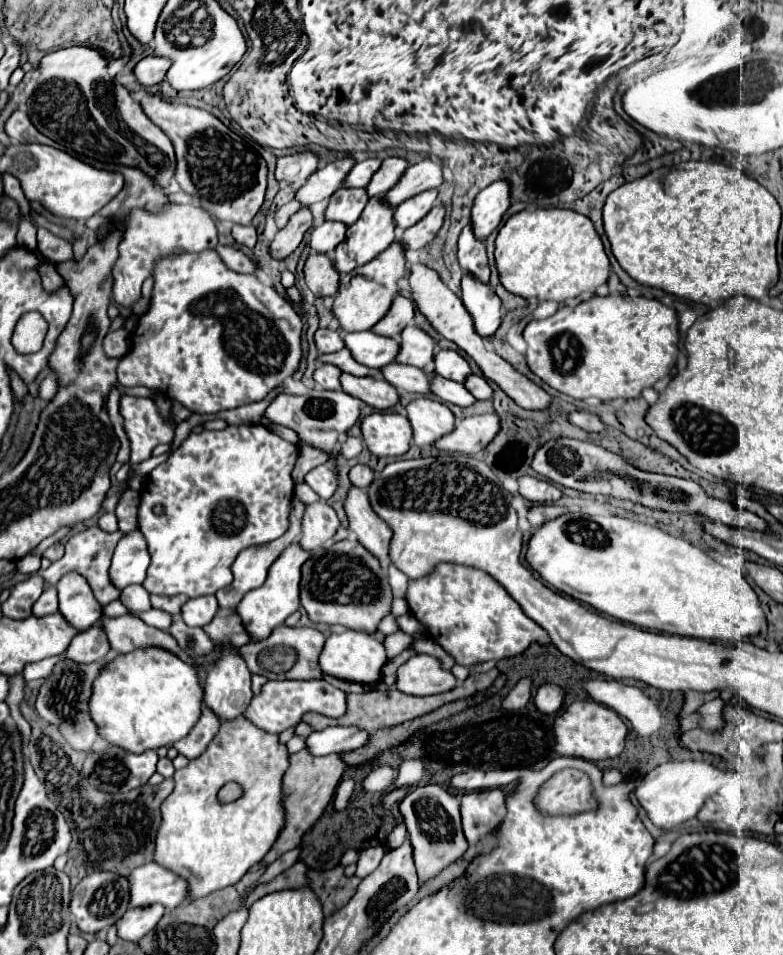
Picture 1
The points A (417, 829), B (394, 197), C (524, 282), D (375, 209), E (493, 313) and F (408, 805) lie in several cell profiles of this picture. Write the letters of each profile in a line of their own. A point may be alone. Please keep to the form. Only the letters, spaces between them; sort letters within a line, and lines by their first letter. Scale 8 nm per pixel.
A F
B
C
D
E

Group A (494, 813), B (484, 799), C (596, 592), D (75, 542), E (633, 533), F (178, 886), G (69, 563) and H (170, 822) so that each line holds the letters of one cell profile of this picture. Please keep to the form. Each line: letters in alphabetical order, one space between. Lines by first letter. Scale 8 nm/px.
A B
C E
D G
F
H

